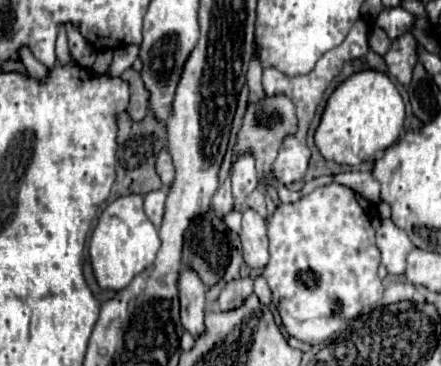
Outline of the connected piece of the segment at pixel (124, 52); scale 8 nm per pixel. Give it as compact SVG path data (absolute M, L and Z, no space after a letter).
M128 44L128 46L118 48L114 52L114 60L110 64L110 74L112 76L120 76L126 68L130 68L134 64L138 54L140 54L140 46L136 46L136 44Z

